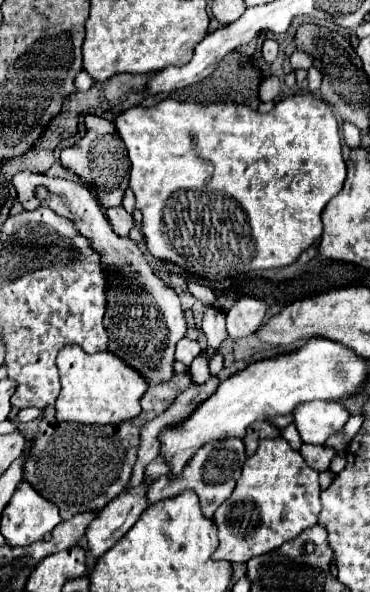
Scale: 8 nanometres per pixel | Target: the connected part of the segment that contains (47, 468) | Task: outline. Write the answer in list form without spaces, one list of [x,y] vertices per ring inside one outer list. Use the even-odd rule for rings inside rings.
[[[175,372],[171,380],[157,386],[149,386],[141,406],[143,412],[127,424],[115,428],[95,428],[91,424],[73,422],[51,422],[49,408],[43,410],[39,420],[39,432],[31,446],[31,456],[25,464],[23,478],[47,500],[59,506],[61,518],[69,520],[73,514],[85,510],[101,510],[113,498],[117,498],[129,484],[133,464],[137,460],[137,450],[141,442],[141,428],[153,418],[161,416],[173,400],[191,386],[191,372]]]

